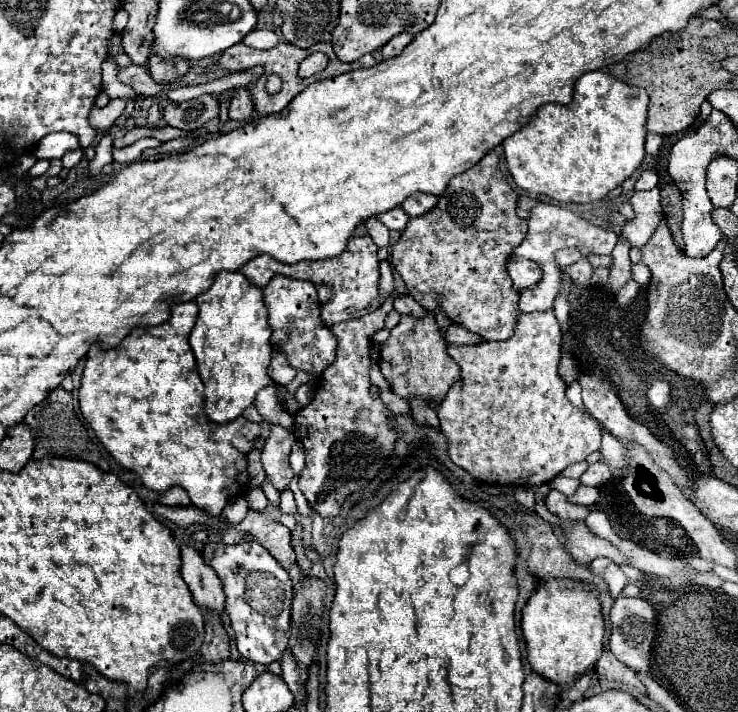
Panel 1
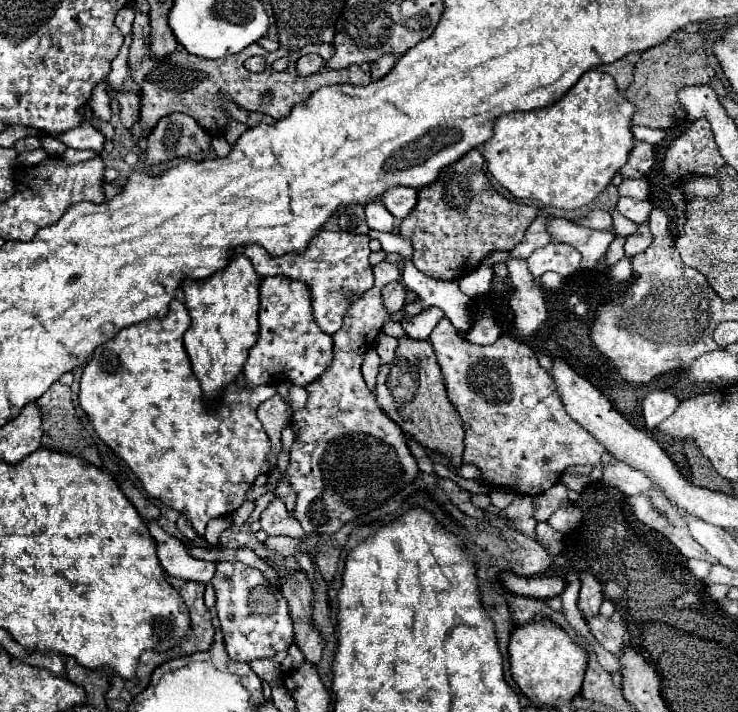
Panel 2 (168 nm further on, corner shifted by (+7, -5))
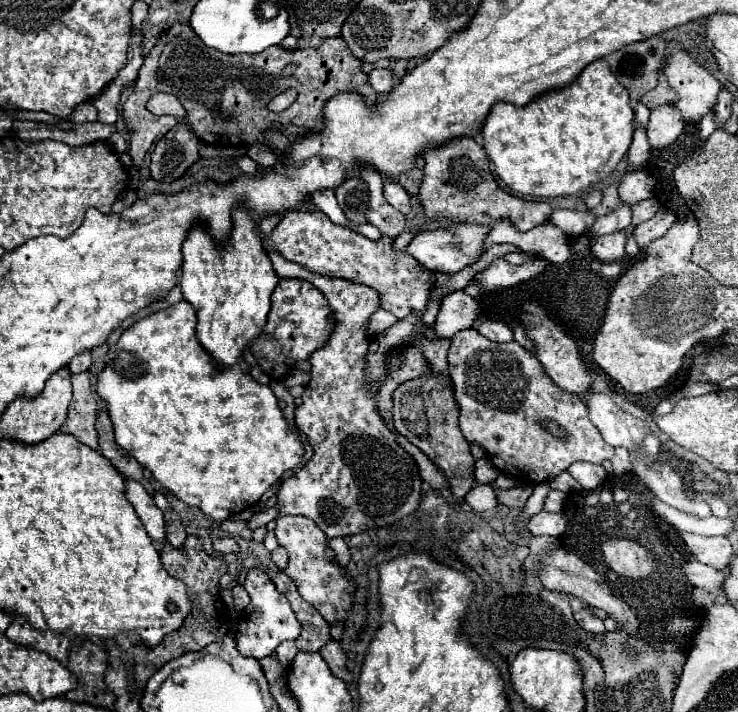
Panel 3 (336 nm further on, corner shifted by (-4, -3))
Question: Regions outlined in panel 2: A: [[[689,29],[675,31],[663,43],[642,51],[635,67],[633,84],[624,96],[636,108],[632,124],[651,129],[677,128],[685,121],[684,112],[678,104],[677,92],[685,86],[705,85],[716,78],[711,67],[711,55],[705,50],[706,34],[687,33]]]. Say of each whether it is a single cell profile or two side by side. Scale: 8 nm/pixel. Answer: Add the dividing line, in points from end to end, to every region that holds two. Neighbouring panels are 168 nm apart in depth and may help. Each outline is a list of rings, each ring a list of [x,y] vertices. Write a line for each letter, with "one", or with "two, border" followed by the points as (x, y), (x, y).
A: one

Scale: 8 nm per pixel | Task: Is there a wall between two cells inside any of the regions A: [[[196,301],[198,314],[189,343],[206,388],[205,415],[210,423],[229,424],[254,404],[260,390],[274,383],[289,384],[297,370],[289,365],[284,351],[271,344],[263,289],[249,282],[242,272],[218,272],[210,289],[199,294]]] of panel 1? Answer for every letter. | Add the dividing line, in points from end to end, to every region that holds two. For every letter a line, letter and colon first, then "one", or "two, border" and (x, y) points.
A: two, border (273, 347), (268, 365), (268, 375), (273, 383)

